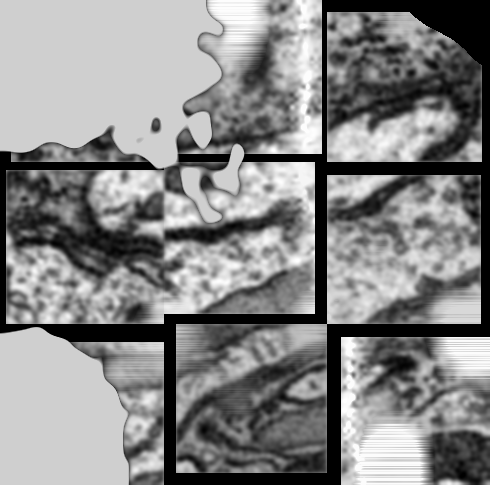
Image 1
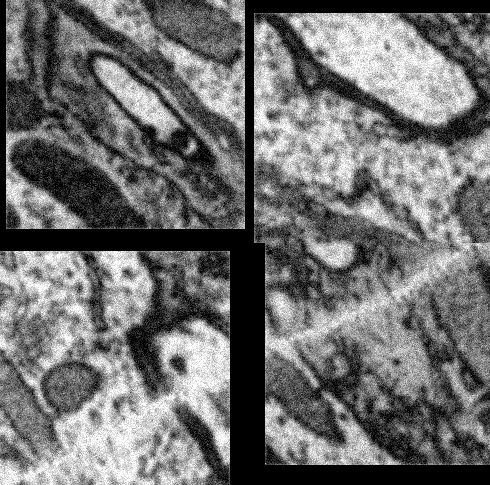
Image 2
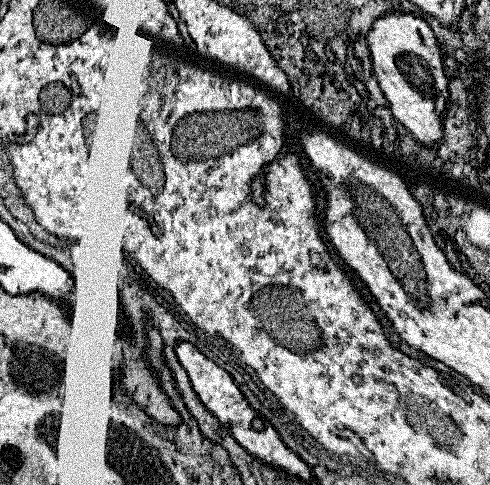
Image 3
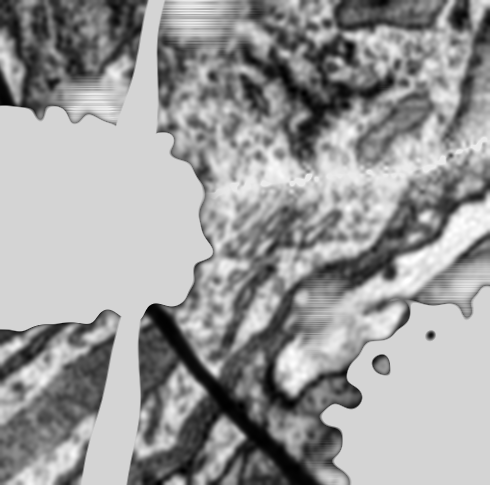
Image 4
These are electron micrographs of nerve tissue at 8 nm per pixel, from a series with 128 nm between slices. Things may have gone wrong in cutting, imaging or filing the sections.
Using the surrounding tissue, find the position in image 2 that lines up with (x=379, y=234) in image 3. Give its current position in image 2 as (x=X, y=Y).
(x=318, y=425)

